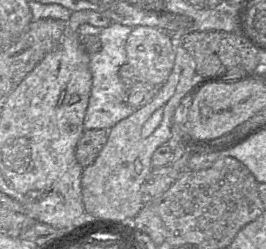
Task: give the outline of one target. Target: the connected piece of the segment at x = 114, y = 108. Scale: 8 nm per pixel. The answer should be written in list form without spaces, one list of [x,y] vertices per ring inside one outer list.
[[[111,23],[109,26],[102,28],[99,37],[102,43],[100,51],[96,53],[89,53],[85,49],[89,57],[89,68],[92,74],[92,87],[89,98],[89,104],[84,118],[84,128],[90,129],[110,129],[120,120],[128,117],[138,108],[134,108],[128,103],[128,88],[119,77],[119,68],[127,62],[126,41],[134,27],[123,25],[120,23]]]

